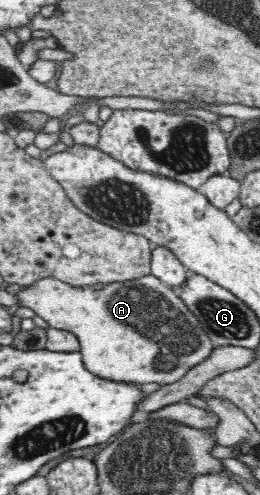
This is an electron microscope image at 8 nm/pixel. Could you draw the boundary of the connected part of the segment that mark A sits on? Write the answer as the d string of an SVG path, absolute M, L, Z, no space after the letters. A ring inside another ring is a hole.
M152 274L133 280L123 282L112 282L104 285L91 285L83 287L74 287L65 282L61 282L53 277L39 279L31 286L26 286L20 291L19 305L27 306L31 310L35 311L37 316L41 316L43 320L47 321L47 324L51 328L59 328L61 330L68 330L77 336L80 342L80 351L85 368L92 372L95 376L101 378L108 378L109 381L116 381L121 383L135 383L137 385L157 383L160 385L167 385L177 382L180 378L183 378L184 374L187 374L194 366L197 366L200 362L203 362L212 353L215 348L212 338L203 330L202 324L199 319L187 309L187 305L183 303L176 290L172 289L169 285L159 280Z

